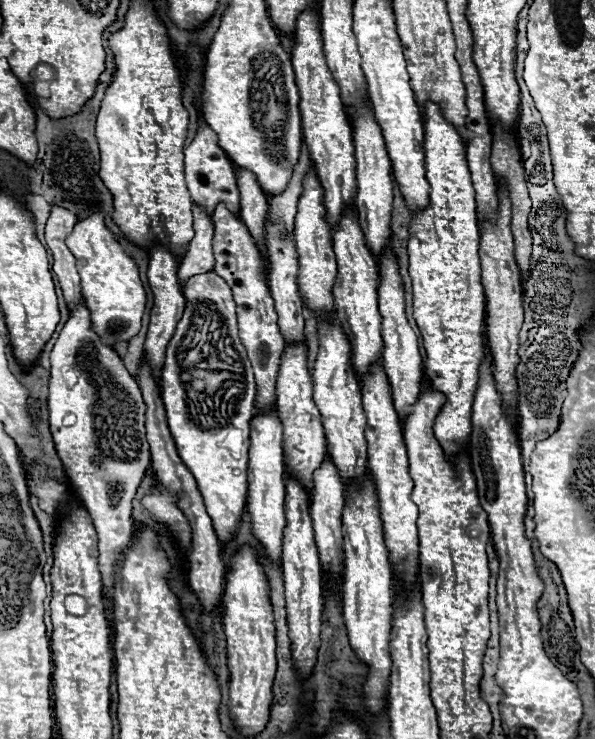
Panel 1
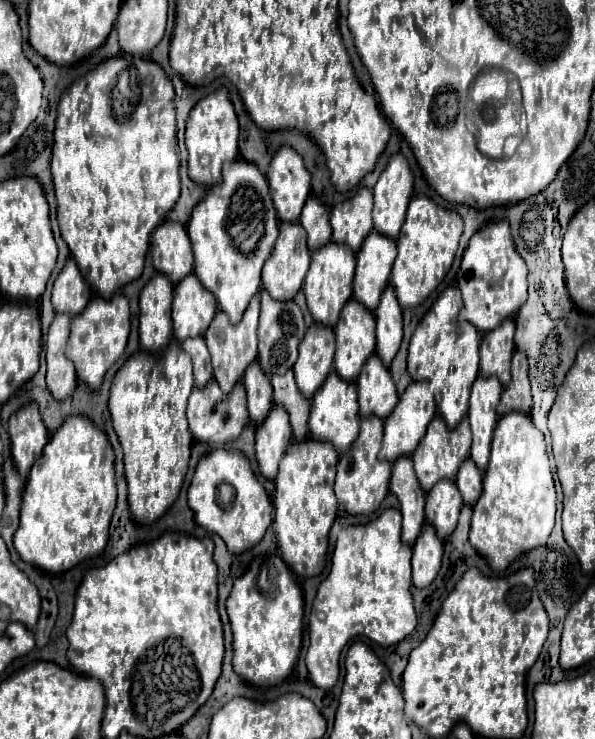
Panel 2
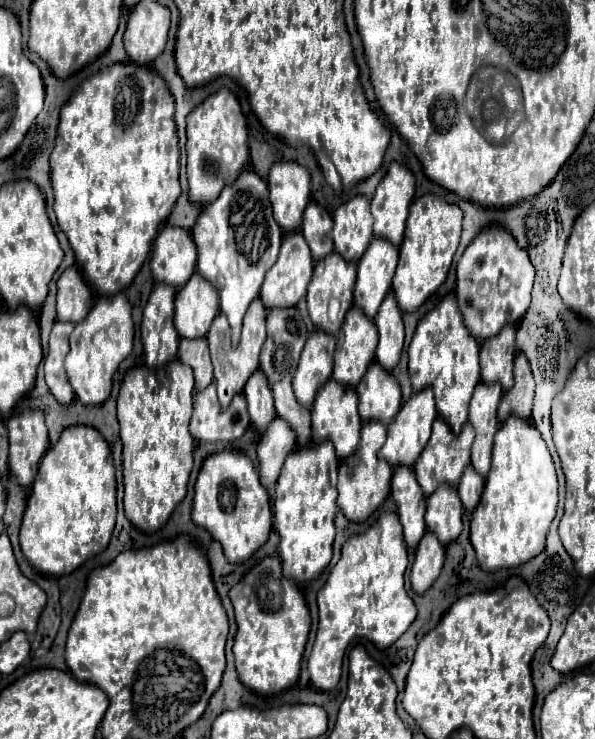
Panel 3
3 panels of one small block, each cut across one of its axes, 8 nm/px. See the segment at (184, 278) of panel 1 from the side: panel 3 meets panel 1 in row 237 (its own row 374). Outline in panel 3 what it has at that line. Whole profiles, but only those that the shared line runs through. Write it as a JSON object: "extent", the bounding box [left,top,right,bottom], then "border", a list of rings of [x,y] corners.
{"extent":[178,338,212,390],"border":[[[180,338],[178,360],[194,370],[196,390],[202,390],[212,382],[212,362],[206,338],[196,338],[196,340]]]}

